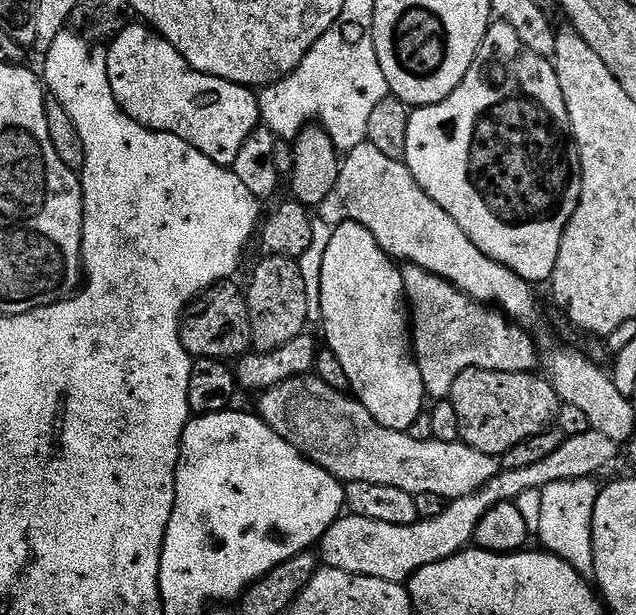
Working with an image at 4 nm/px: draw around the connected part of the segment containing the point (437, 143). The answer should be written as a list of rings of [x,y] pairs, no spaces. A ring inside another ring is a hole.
[[[498,20],[490,27],[490,31],[484,36],[480,48],[476,52],[476,60],[472,60],[472,68],[468,68],[468,76],[440,104],[420,106],[411,109],[408,120],[408,148],[404,159],[406,167],[412,172],[416,184],[464,228],[468,240],[480,248],[492,260],[504,264],[516,276],[520,276],[525,282],[539,284],[549,283],[554,277],[554,269],[558,263],[558,257],[562,251],[562,241],[566,225],[572,220],[576,208],[580,204],[580,188],[582,187],[582,169],[578,163],[578,149],[574,146],[574,134],[570,131],[570,117],[568,116],[568,104],[564,104],[564,92],[560,92],[560,80],[556,80],[554,63],[550,58],[541,58],[532,48],[528,48],[516,34],[516,28],[512,28],[507,22]]]

